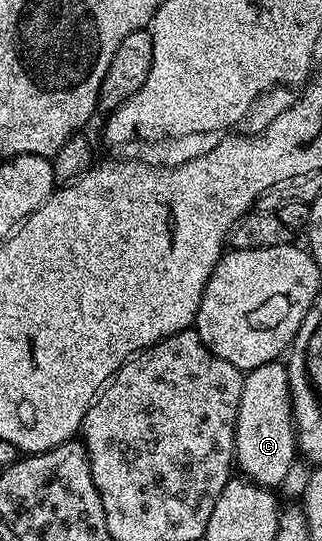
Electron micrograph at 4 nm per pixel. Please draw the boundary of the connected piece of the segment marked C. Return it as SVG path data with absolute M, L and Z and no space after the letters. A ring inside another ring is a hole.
M277 360L270 364L262 364L258 368L244 374L242 400L238 404L238 420L236 421L236 453L235 465L245 479L257 486L278 488L282 480L286 480L286 471L292 462L297 461L296 426L292 423L292 397L288 383L288 367L283 361Z

